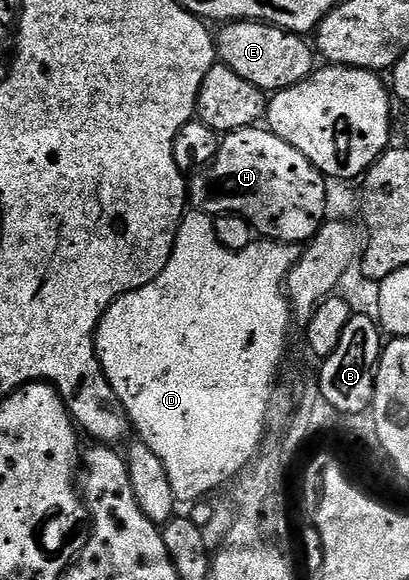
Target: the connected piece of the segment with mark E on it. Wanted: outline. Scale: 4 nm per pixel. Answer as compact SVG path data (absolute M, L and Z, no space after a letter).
M235 20L222 28L215 40L220 63L266 94L295 86L315 71L315 48L304 35L259 20Z

